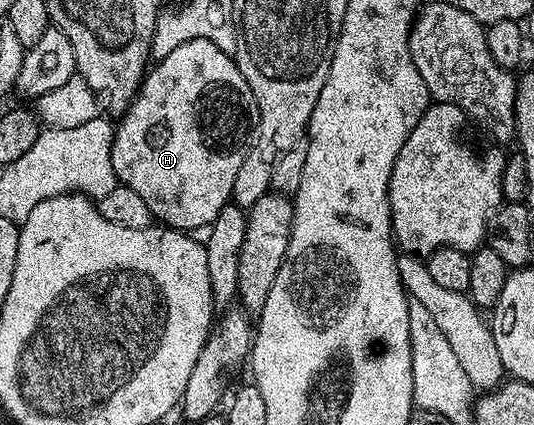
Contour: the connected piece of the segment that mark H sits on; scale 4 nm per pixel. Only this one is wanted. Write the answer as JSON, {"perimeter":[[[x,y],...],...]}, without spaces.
{"perimeter":[[[195,38],[175,46],[165,56],[156,61],[157,65],[148,69],[147,75],[141,82],[141,89],[137,91],[137,97],[125,111],[125,115],[116,121],[113,134],[113,145],[111,146],[111,166],[115,166],[115,174],[122,185],[135,190],[143,202],[147,204],[148,210],[154,221],[162,225],[176,228],[178,230],[193,230],[189,228],[208,229],[213,219],[223,210],[225,204],[230,203],[235,186],[235,174],[239,174],[239,166],[243,166],[243,158],[247,158],[251,137],[255,132],[255,121],[257,118],[257,103],[253,97],[251,86],[247,86],[247,78],[239,70],[236,59],[230,53],[219,50],[215,42]]]}

